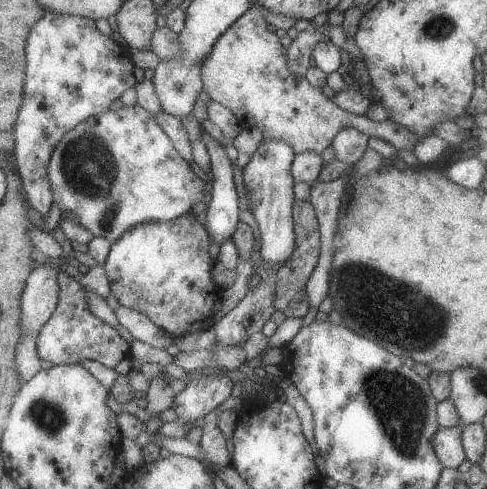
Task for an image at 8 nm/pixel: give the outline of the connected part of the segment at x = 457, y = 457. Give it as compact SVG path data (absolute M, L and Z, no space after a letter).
M462 426L439 427L431 437L431 446L442 468L457 468L466 456L461 444Z

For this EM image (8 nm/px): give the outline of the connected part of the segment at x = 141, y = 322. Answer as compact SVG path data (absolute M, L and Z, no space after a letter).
M119 305L114 311L117 322L126 328L129 334L151 348L164 350L173 343L173 337L157 328L146 316L136 310Z

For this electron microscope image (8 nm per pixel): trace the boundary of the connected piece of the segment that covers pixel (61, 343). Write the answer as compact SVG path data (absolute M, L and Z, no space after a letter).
M64 271L57 274L57 306L51 316L39 328L35 340L35 352L41 360L53 365L81 364L83 360L95 360L107 368L114 368L120 360L130 356L131 347L117 331L103 320L95 318L87 306L85 288Z

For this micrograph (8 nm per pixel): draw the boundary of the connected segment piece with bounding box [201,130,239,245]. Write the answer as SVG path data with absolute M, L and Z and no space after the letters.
M205 130L201 132L201 140L210 158L210 171L213 175L204 228L209 236L208 240L220 245L227 238L232 237L239 221L239 204L237 204L231 169L233 163L227 159L224 147L213 140Z

